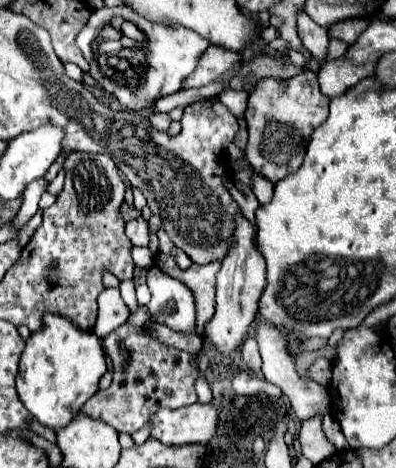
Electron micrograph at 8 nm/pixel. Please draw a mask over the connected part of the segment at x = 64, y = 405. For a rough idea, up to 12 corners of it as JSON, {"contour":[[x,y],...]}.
{"contour":[[44,315],[16,391],[60,431],[98,391],[102,341]]}

